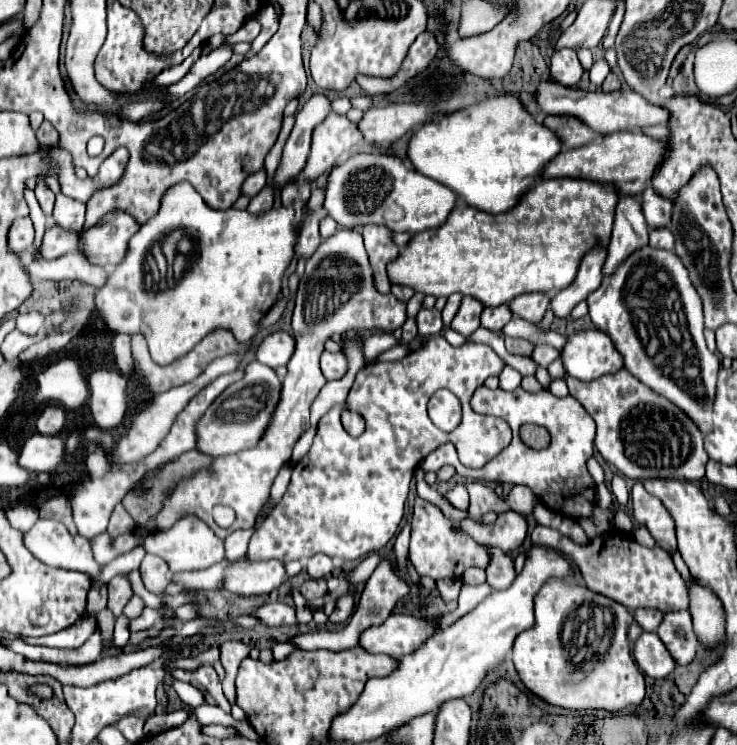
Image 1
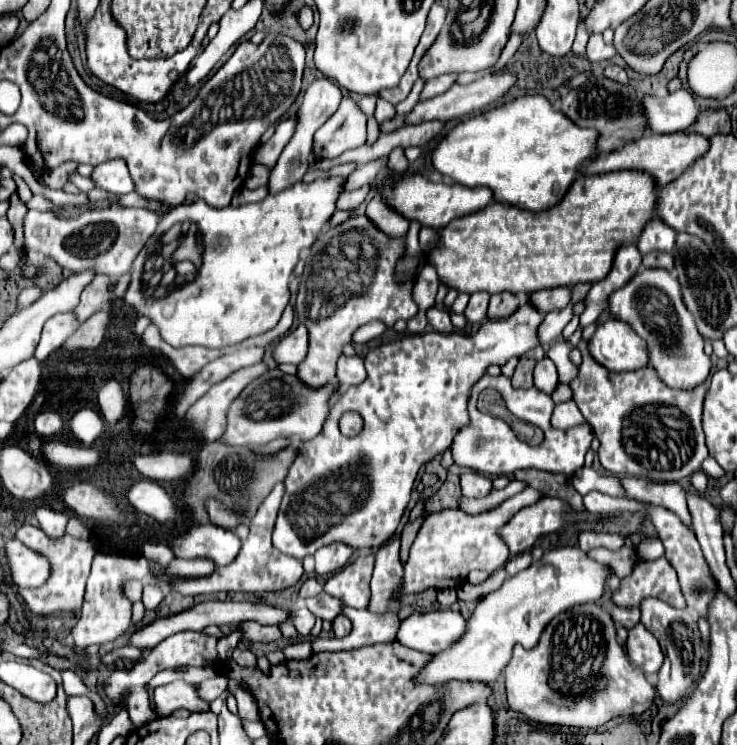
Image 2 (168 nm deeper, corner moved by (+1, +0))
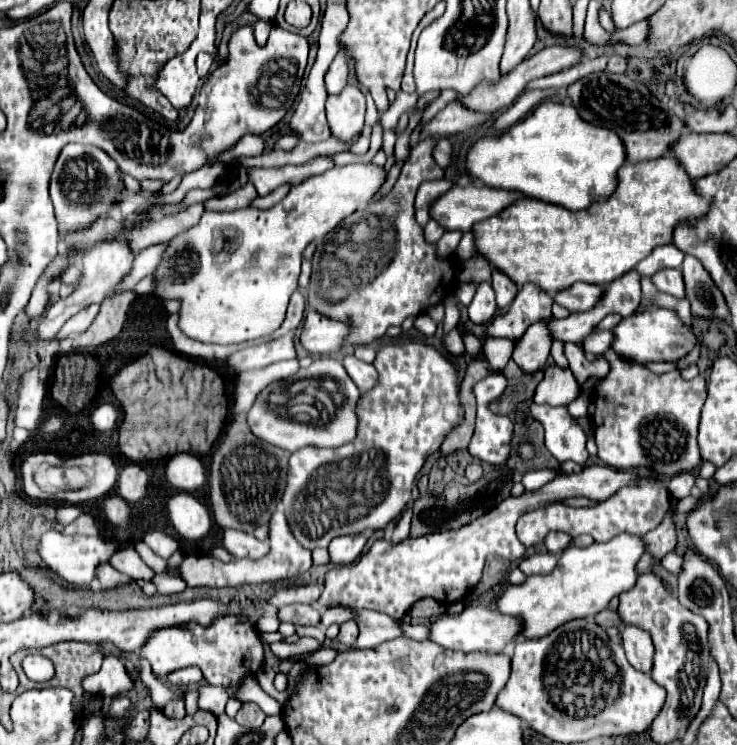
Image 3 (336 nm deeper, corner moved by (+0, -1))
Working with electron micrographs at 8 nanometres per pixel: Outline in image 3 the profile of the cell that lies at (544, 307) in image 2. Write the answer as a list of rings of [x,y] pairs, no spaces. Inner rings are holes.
[[[573,284],[567,292],[557,292],[555,302],[565,306],[569,312],[589,312],[603,296],[603,286],[597,284]]]

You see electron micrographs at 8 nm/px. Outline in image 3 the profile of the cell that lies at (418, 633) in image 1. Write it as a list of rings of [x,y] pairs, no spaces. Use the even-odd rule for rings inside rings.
[[[469,606],[457,616],[441,616],[431,624],[431,640],[443,648],[461,652],[503,652],[523,632],[523,620],[519,616],[505,616],[487,606]]]

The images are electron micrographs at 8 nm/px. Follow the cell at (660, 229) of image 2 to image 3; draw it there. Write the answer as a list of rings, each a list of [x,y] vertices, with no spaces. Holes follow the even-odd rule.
[[[673,244],[669,246],[663,246],[663,248],[655,248],[655,252],[637,264],[637,272],[641,276],[653,276],[655,272],[663,270],[663,268],[681,268],[683,264],[683,252],[679,252]]]

